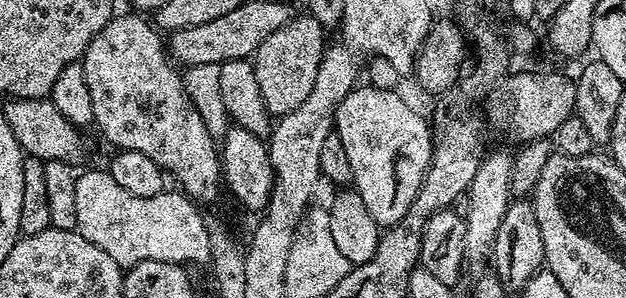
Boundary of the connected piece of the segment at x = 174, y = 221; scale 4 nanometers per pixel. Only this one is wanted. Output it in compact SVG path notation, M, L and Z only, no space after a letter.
M102 168L79 176L76 185L76 231L106 251L123 269L152 261L180 266L209 266L212 258L208 221L202 218L196 206L181 191L167 191L147 198L129 194Z

